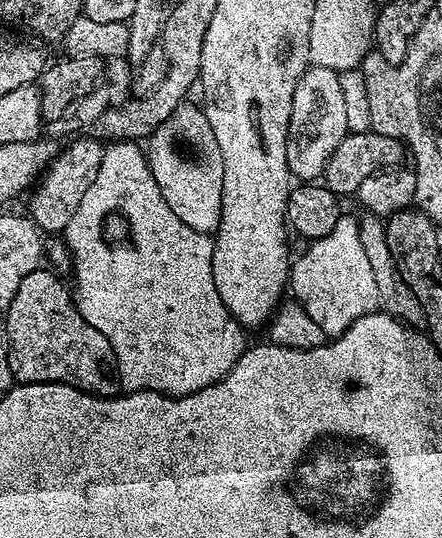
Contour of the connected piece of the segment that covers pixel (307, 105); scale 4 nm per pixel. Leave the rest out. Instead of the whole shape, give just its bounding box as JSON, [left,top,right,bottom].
[286,66,350,181]

